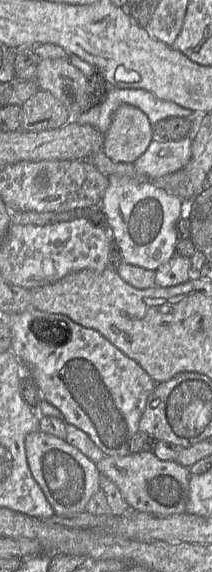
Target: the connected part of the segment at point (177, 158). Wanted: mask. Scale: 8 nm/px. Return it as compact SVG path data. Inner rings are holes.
M154 139L147 150L133 163L137 173L160 177L183 169L191 158L192 139Z

